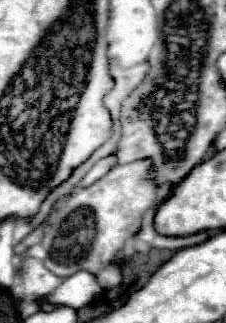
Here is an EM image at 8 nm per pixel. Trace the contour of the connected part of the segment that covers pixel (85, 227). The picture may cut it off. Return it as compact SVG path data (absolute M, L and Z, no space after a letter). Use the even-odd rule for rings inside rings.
M150 157L110 169L90 187L76 189L52 215L44 231L42 247L48 251L44 265L58 277L66 279L76 271L88 271L96 277L102 289L112 289L122 283L122 269L118 259L126 239L130 239L142 223L144 213L156 201L154 163Z

